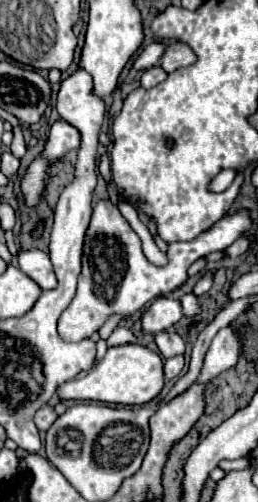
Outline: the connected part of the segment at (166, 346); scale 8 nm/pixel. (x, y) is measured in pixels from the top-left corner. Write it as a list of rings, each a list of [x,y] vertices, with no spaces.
[[[159,332],[155,336],[155,344],[157,344],[157,348],[159,348],[163,358],[173,358],[173,356],[185,352],[185,342],[183,342],[183,338],[179,334]]]

